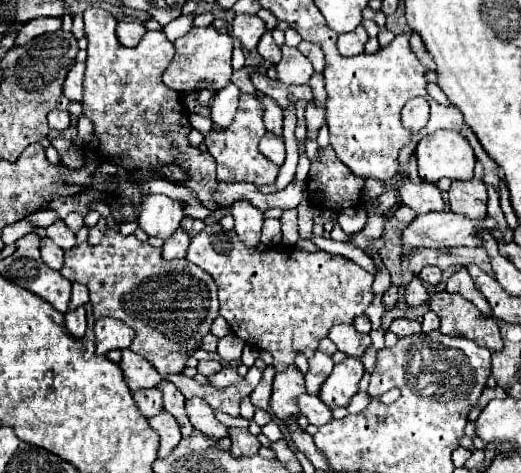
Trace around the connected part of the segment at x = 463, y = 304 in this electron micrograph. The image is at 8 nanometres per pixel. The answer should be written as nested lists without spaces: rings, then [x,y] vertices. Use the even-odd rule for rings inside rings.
[[[446,290],[436,292],[430,298],[430,310],[434,310],[442,320],[442,334],[464,336],[490,352],[502,350],[502,338],[494,318],[480,314],[476,306],[460,294],[448,294]]]

